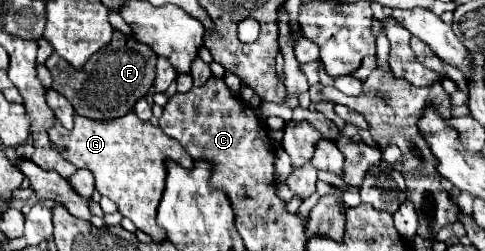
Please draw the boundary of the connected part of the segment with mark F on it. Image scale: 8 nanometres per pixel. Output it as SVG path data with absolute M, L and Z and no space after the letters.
M115 31L111 43L95 53L95 57L91 57L81 71L67 65L67 61L63 61L57 53L53 53L45 65L53 75L53 89L73 105L77 115L95 121L107 121L127 115L133 111L135 103L149 93L155 79L155 63L157 55L147 49L147 45Z

